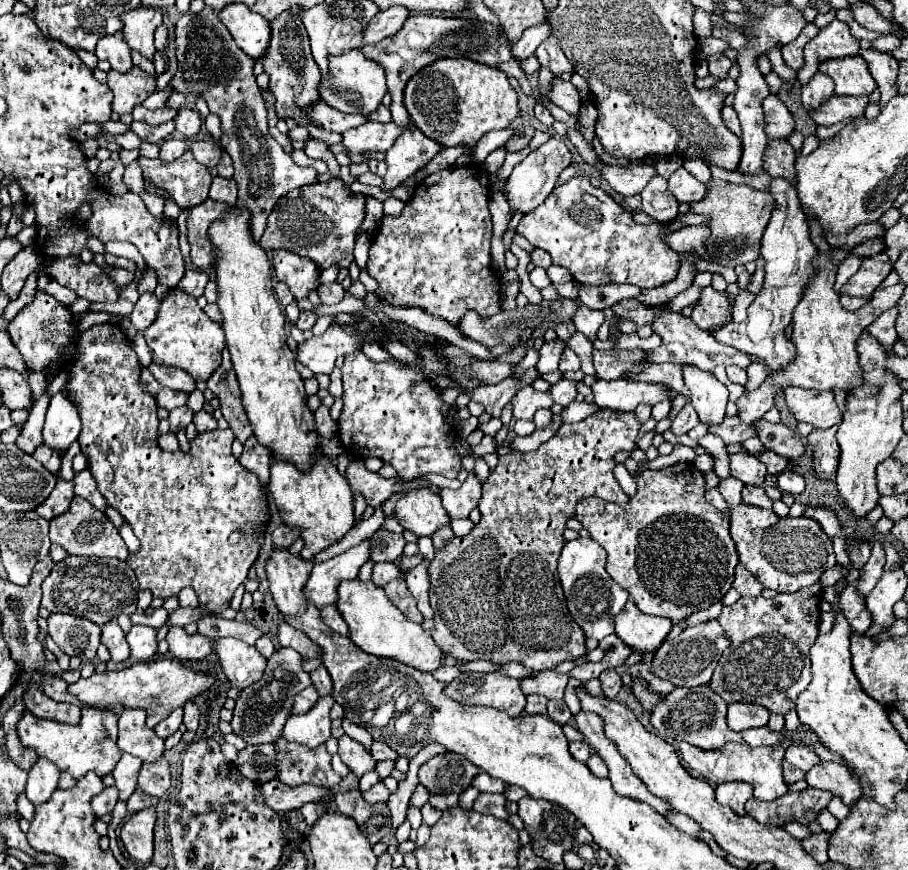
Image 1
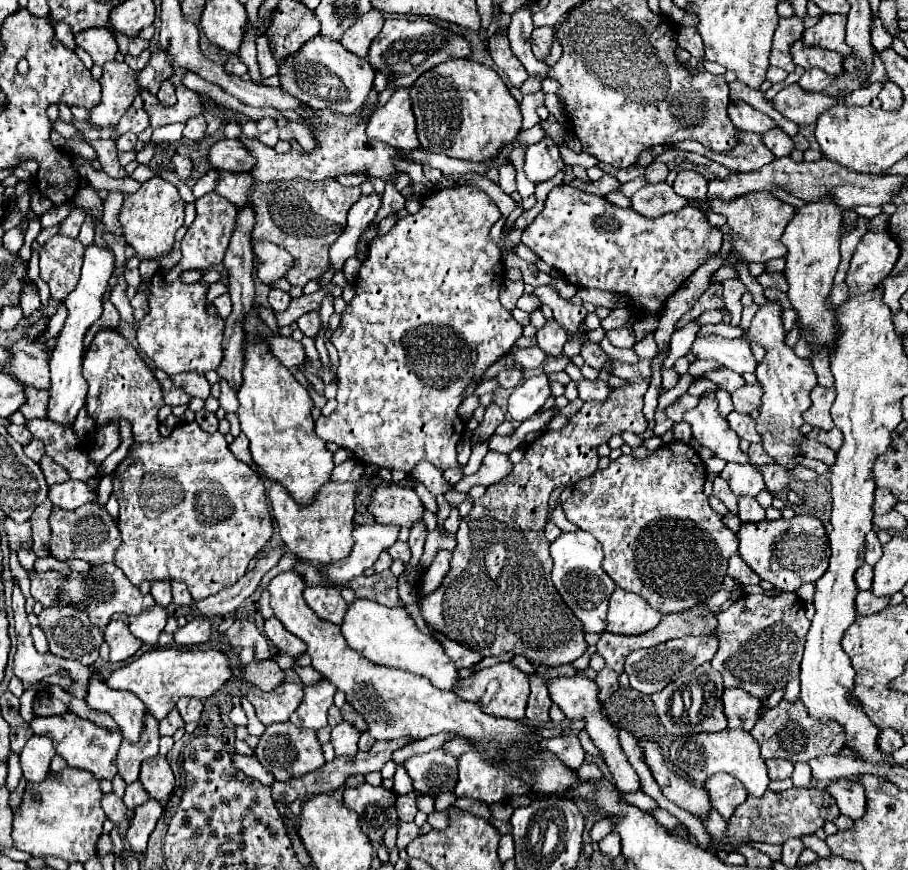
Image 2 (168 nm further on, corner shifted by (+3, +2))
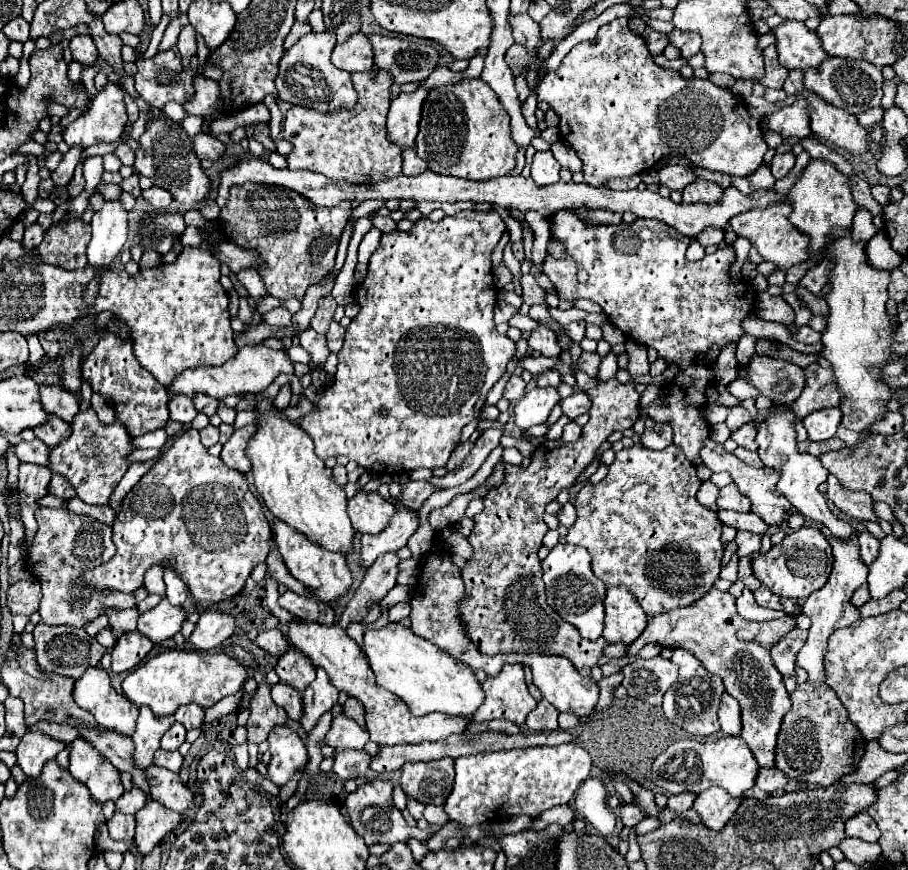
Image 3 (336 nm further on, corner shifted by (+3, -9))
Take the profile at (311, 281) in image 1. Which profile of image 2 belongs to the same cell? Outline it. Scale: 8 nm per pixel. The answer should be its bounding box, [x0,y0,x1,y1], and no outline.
[253,240,293,284]

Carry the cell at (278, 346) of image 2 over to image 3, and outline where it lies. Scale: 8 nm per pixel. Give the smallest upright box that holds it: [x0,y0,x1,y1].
[171,345,293,399]

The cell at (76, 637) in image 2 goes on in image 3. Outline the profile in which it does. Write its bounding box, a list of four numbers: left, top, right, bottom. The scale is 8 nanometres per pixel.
[35,623,105,677]

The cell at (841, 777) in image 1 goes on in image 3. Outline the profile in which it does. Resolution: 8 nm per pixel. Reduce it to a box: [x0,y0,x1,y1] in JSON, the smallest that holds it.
[845,811,879,843]

